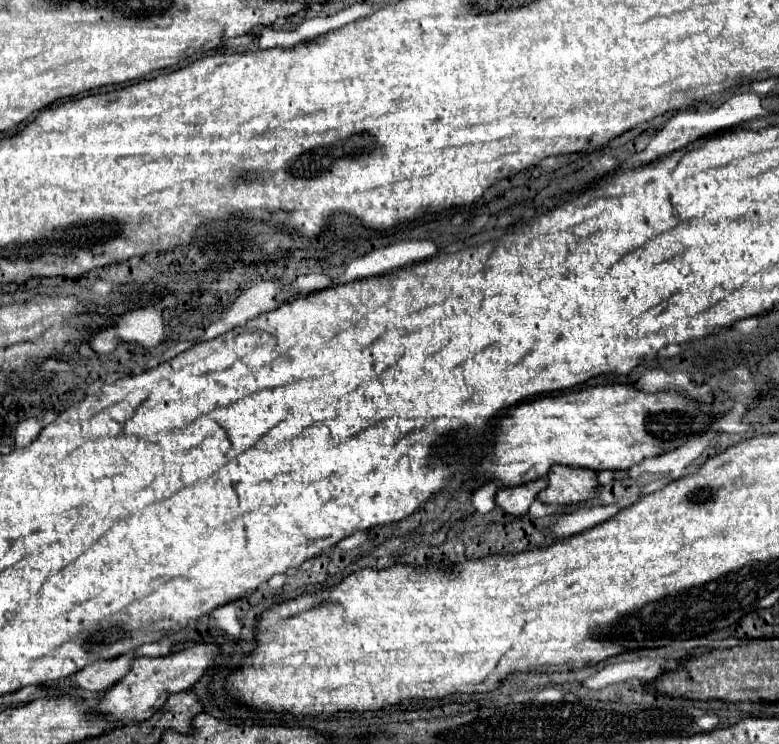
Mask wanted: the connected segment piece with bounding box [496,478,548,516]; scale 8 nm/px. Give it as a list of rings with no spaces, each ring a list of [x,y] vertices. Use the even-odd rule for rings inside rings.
[[[538,478],[520,486],[504,486],[496,494],[496,504],[512,516],[524,516],[530,504],[536,500],[536,494],[544,490],[546,484],[548,484],[546,478]]]

